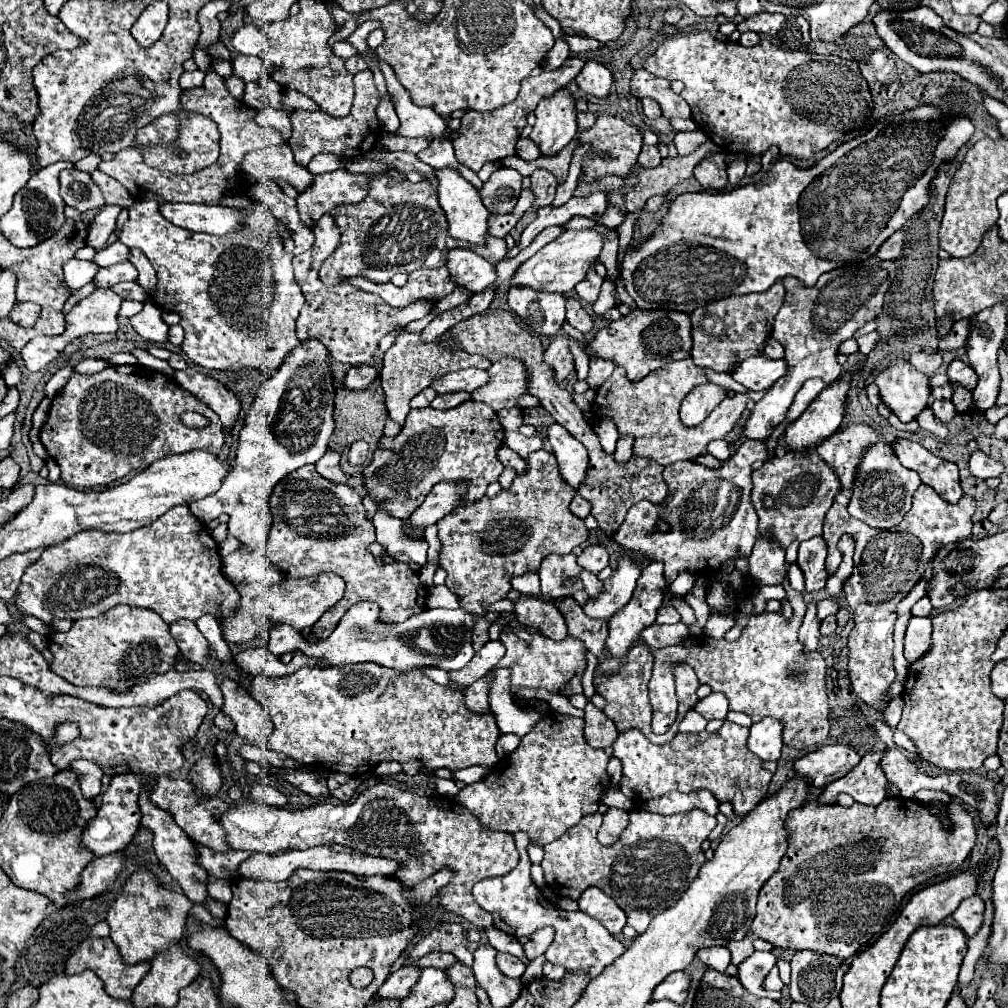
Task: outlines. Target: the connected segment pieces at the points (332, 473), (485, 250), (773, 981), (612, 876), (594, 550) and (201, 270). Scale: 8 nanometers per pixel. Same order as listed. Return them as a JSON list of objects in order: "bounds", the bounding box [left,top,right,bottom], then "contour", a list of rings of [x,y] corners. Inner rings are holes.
[{"bounds":[316,447,346,483],"contour":[[[330,447],[328,451],[322,455],[322,459],[318,461],[316,465],[318,473],[330,481],[336,481],[336,483],[346,483],[346,475],[340,471],[340,455],[334,453]]]},{"bounds":[472,235,508,263],"contour":[[[488,235],[488,245],[482,245],[480,249],[472,249],[472,251],[476,251],[480,257],[484,257],[490,263],[498,263],[508,255],[506,241],[500,237],[490,237],[490,235]]]},{"bounds":[764,967,784,991],"contour":[[[774,967],[774,969],[768,973],[768,977],[764,979],[764,987],[766,987],[766,989],[774,989],[774,991],[780,991],[780,989],[784,987],[784,983],[782,983],[782,979],[780,979],[780,975],[778,975],[778,967]]]},{"bounds":[542,809,716,933],"contour":[[[646,809],[630,811],[628,827],[620,841],[610,847],[600,845],[596,839],[602,822],[603,815],[596,812],[592,817],[584,817],[580,825],[574,825],[556,841],[544,845],[542,869],[546,885],[560,897],[570,899],[578,899],[586,887],[600,887],[626,913],[628,925],[634,925],[638,933],[644,933],[650,921],[672,907],[698,877],[698,871],[706,861],[700,845],[716,827],[716,817],[710,817],[702,809],[676,813],[672,817]]]},{"bounds":[578,545,608,573],"contour":[[[590,545],[578,557],[578,565],[590,573],[598,573],[608,565],[608,551],[602,545]]]},{"bounds":[120,199,304,371],"contour":[[[152,199],[136,201],[132,207],[128,207],[130,217],[124,223],[120,235],[120,241],[126,247],[138,247],[150,259],[158,275],[158,287],[152,295],[152,301],[158,307],[176,311],[182,317],[182,351],[190,361],[206,369],[270,371],[274,367],[280,367],[286,355],[300,345],[300,341],[296,339],[294,323],[304,305],[304,295],[292,275],[294,255],[284,251],[284,245],[276,233],[276,217],[264,203],[253,200],[243,211],[242,231],[224,237],[212,237],[206,233],[194,233],[182,227],[174,227],[168,219],[162,217],[158,203]]]}]

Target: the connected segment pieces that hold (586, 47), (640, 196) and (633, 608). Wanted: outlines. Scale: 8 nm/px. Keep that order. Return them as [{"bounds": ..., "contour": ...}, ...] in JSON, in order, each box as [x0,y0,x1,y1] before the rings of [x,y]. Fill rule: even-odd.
[{"bounds":[564,35,602,53],"contour":[[[566,35],[564,39],[566,39],[570,51],[574,51],[574,53],[592,53],[598,47],[602,47],[602,43],[598,43],[596,39],[588,39],[588,37],[580,37],[580,35]]]},{"bounds":[624,139,720,213],"contour":[[[708,139],[704,141],[694,153],[690,155],[684,155],[684,157],[666,157],[662,159],[662,163],[654,169],[638,169],[640,173],[640,183],[636,185],[636,189],[632,189],[628,195],[624,195],[624,201],[626,201],[626,209],[630,213],[638,211],[644,207],[646,199],[650,199],[652,195],[662,195],[662,193],[668,193],[674,185],[682,183],[684,179],[692,177],[692,171],[694,167],[710,157],[710,155],[716,155],[720,153],[720,147]]]},{"bounds":[598,563,668,665],"contour":[[[650,563],[650,565],[642,571],[642,575],[640,575],[640,579],[638,579],[638,585],[636,585],[636,589],[634,589],[634,595],[632,595],[632,599],[628,601],[628,605],[626,605],[624,609],[620,609],[620,613],[616,613],[616,615],[608,621],[606,651],[598,655],[598,665],[602,665],[604,661],[610,661],[610,659],[624,661],[624,657],[626,657],[628,651],[630,651],[630,647],[640,639],[642,629],[646,629],[648,625],[652,625],[652,623],[656,621],[656,611],[660,609],[662,599],[664,599],[662,591],[664,591],[664,587],[668,585],[668,583],[664,581],[662,569],[664,569],[664,565],[660,565],[660,563]]]}]

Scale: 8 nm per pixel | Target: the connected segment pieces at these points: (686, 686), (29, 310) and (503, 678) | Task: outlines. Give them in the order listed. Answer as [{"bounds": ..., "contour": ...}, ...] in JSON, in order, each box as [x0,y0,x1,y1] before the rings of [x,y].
[{"bounds":[672,663,700,721],"contour":[[[674,663],[672,665],[674,669],[674,681],[676,681],[676,695],[678,695],[678,703],[680,703],[680,709],[678,709],[678,721],[682,719],[682,715],[696,705],[698,701],[698,695],[696,695],[696,689],[700,685],[694,669],[690,665],[684,665],[684,663]]]},{"bounds":[10,303,40,327],"contour":[[[16,303],[10,313],[10,319],[16,321],[18,325],[32,327],[34,321],[38,319],[38,315],[40,315],[40,307],[36,303]]]},{"bounds":[490,669,546,737],"contour":[[[500,669],[500,673],[496,673],[494,689],[490,691],[490,705],[496,715],[500,735],[515,733],[523,737],[534,724],[542,719],[543,715],[546,715],[544,711],[520,709],[518,705],[514,705],[512,695],[508,693],[508,671],[504,671],[504,669]]]}]

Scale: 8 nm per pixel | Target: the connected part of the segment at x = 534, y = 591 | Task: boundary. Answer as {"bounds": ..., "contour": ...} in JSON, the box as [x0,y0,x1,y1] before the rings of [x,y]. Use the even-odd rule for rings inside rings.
{"bounds":[512,573,544,599],"contour":[[[526,573],[526,575],[520,575],[520,577],[514,577],[512,579],[512,587],[518,591],[518,593],[524,593],[524,595],[534,595],[534,597],[540,597],[540,599],[544,599],[542,595],[540,595],[540,587],[538,587],[538,575],[536,573]]]}

